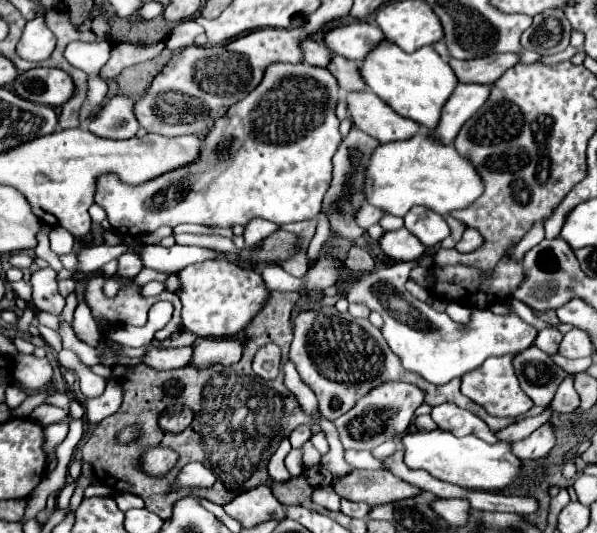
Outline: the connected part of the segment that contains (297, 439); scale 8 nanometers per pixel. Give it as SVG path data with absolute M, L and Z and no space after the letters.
M300 425L300 427L296 427L296 429L290 433L290 443L292 443L292 447L300 449L300 447L310 439L310 435L312 435L312 431L310 431L308 425Z

